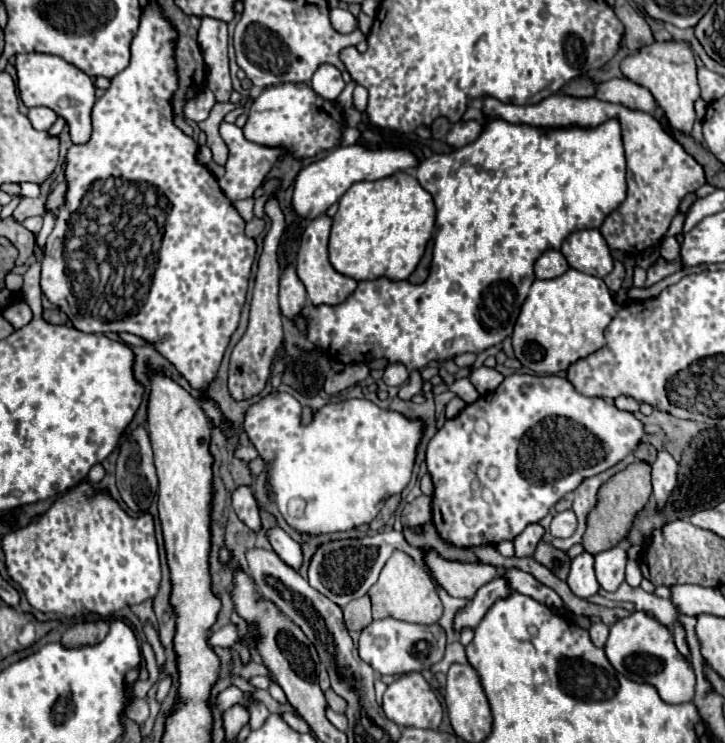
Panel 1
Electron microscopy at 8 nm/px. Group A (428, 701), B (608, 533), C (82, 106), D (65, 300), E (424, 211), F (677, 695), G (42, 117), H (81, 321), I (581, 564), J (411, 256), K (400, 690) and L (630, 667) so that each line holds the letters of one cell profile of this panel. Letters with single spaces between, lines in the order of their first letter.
A K
B
C
D H
E J
F L
G
I

